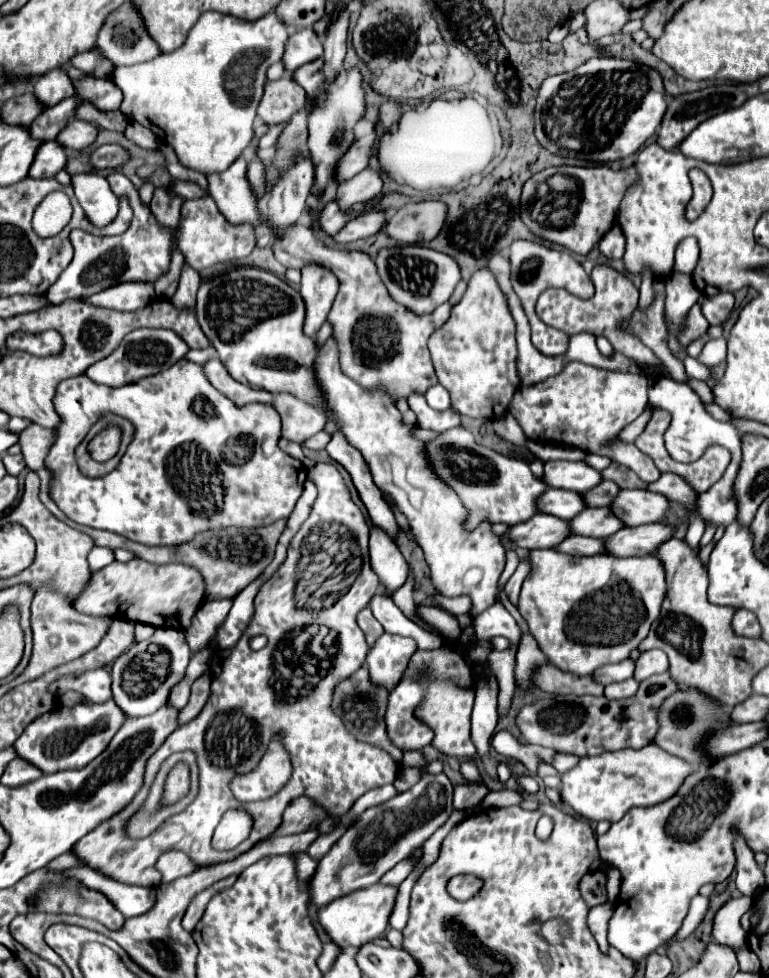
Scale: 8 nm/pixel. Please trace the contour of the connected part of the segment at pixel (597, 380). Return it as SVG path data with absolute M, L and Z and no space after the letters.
M570 362L558 376L552 376L534 386L522 386L512 398L510 412L522 426L526 438L550 444L568 444L590 454L610 456L616 464L632 468L644 482L654 482L660 476L650 456L634 444L612 442L616 434L634 422L648 404L648 378L632 372L612 372L580 362Z

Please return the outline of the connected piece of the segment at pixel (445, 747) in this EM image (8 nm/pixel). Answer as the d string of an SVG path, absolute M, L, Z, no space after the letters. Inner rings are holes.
M436 682L428 688L426 700L420 704L420 708L416 710L416 716L420 720L424 720L434 732L434 746L446 754L446 756L474 756L476 754L476 746L470 740L470 712L472 712L472 704L474 704L474 688L472 690L462 690L452 686L450 682Z

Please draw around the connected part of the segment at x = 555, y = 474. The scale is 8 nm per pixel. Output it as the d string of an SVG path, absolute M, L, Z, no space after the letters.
M556 460L544 464L544 482L550 484L550 488L588 492L588 488L594 488L602 482L602 472L586 462Z

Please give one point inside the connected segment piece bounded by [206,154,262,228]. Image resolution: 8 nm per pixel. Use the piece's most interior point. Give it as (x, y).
(230, 189)

